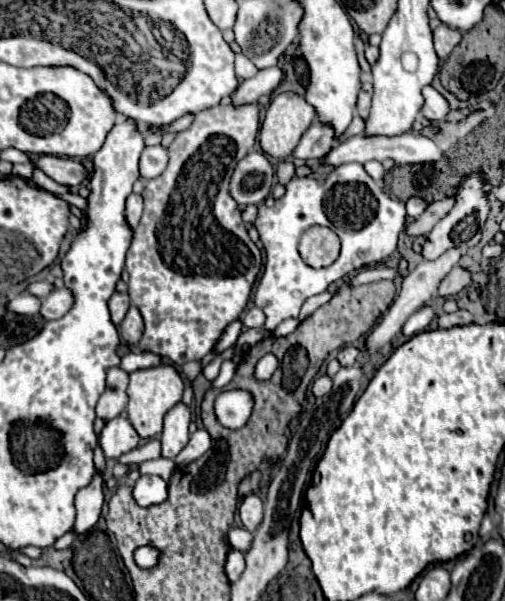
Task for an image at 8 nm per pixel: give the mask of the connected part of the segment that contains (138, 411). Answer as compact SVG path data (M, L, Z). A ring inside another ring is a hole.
M157 365L157 367L149 367L149 369L139 369L131 373L131 381L129 381L129 405L127 405L127 413L129 413L129 421L135 427L135 431L139 433L141 439L149 439L161 433L163 429L163 417L165 413L177 405L181 401L185 383L179 375L179 371L173 365Z

